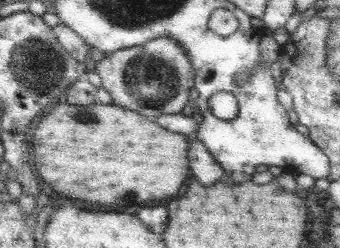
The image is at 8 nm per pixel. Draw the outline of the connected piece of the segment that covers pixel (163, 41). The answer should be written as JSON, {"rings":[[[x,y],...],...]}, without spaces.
{"rings":[[[159,37],[147,45],[105,55],[95,65],[101,87],[111,95],[115,107],[131,109],[155,121],[161,115],[181,115],[185,105],[193,105],[189,93],[197,87],[197,69],[177,39]]]}

